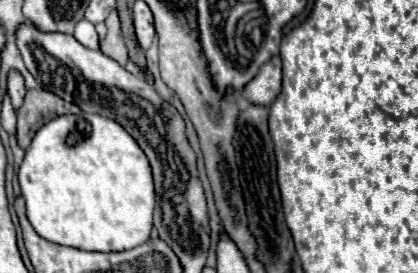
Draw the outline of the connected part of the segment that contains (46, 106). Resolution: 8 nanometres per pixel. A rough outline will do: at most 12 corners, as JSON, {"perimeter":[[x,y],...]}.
{"perimeter":[[34,88],[18,116],[18,144],[26,150],[38,126],[62,114],[78,114],[76,104]]}

